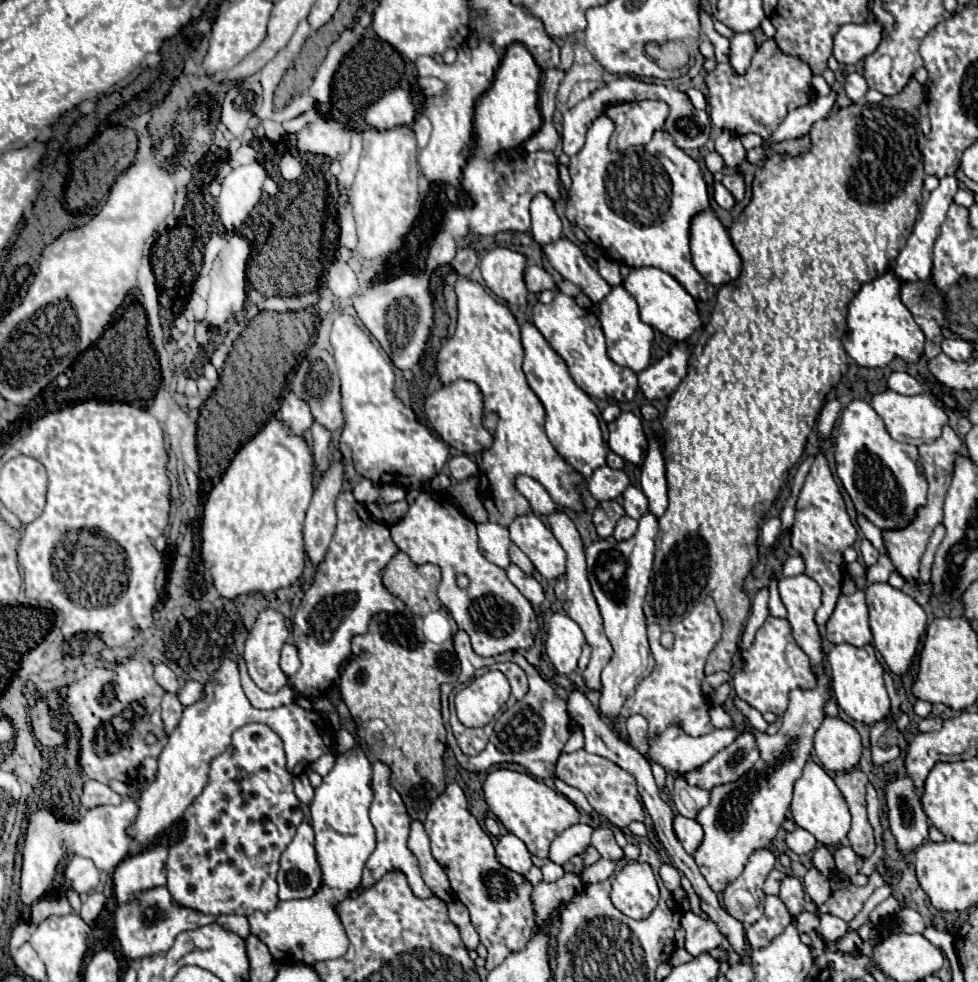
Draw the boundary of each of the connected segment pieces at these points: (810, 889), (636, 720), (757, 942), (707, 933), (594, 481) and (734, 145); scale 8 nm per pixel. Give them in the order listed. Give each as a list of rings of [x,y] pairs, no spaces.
[[[810,860],[810,868],[808,868],[806,876],[804,876],[804,888],[806,888],[806,892],[810,894],[810,898],[814,900],[814,904],[826,902],[828,896],[832,894],[832,892],[830,892],[830,878],[824,876],[824,874],[812,864],[812,860]]]
[[[630,716],[626,720],[626,730],[628,730],[628,736],[632,740],[632,746],[646,756],[646,752],[648,752],[648,744],[646,744],[648,720],[644,720],[644,716]]]
[[[766,896],[764,916],[746,930],[746,938],[752,948],[766,946],[772,938],[780,936],[790,924],[790,912],[778,896]]]
[[[686,912],[680,924],[686,932],[686,950],[692,956],[698,956],[700,952],[712,950],[722,944],[722,934],[712,920],[702,920],[700,916]]]
[[[600,466],[588,480],[588,490],[596,500],[614,500],[630,484],[624,470],[614,470],[610,466]]]
[[[724,130],[716,138],[716,152],[724,158],[724,164],[730,170],[736,170],[744,162],[744,156],[746,156],[746,150],[744,150],[740,138],[728,130]]]

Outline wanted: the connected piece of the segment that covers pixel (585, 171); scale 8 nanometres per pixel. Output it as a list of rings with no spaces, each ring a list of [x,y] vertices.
[[[598,116],[592,126],[586,132],[586,146],[570,158],[570,176],[572,176],[572,190],[570,200],[566,206],[566,218],[570,222],[576,222],[588,238],[600,246],[608,258],[616,262],[624,262],[626,266],[640,268],[640,266],[654,266],[664,272],[668,272],[672,278],[684,286],[684,290],[698,300],[714,302],[716,288],[708,284],[698,272],[694,270],[692,256],[690,256],[690,220],[710,208],[708,188],[702,178],[700,166],[696,160],[692,160],[684,150],[676,148],[670,134],[660,130],[652,136],[652,140],[646,146],[628,148],[624,154],[610,152],[608,140],[612,136],[614,124],[606,116]]]

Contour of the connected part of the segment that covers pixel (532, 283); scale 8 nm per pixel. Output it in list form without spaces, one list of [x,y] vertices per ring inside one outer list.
[[[528,264],[528,266],[524,268],[524,282],[526,282],[528,292],[532,292],[532,294],[540,294],[542,290],[554,288],[552,276],[550,276],[544,268],[534,266],[534,264]]]

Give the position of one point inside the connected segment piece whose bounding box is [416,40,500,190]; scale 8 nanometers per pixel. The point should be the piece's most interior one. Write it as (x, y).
(452, 141)

